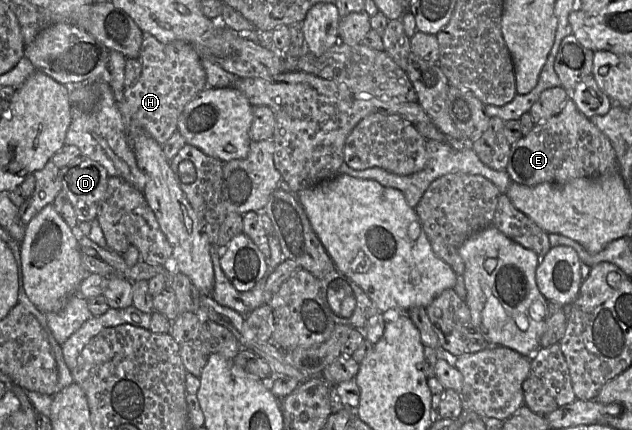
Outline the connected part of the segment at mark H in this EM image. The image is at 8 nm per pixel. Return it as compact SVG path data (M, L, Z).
M143 33L139 60L142 66L140 78L133 86L125 89L119 108L124 117L130 144L133 136L147 134L162 146L178 131L178 119L187 104L207 87L206 72L200 56L191 44L183 41L161 43L149 33Z

